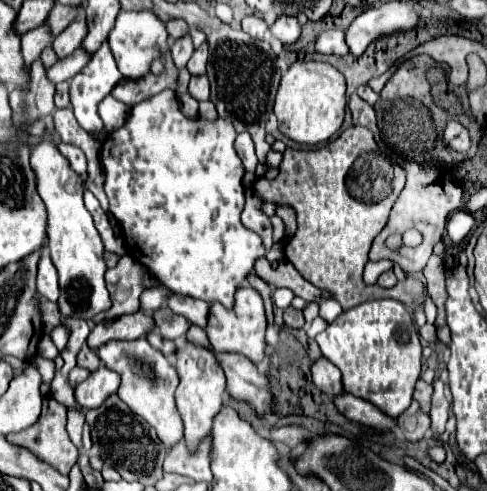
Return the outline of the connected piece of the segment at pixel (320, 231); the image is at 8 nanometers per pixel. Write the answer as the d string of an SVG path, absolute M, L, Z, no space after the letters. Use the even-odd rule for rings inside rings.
M352 125L322 149L286 149L278 175L274 179L258 177L252 189L262 201L288 205L296 211L298 229L288 241L284 257L306 281L332 291L344 311L378 297L394 297L412 309L416 303L424 301L422 283L414 277L400 281L392 289L364 285L362 281L370 245L384 229L390 209L404 187L404 179L404 169L378 149L372 133Z

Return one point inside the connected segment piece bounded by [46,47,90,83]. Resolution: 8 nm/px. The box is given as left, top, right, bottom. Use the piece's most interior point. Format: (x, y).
(65, 69)

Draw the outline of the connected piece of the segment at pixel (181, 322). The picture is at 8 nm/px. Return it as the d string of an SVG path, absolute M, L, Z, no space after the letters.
M160 307L158 311L152 313L152 319L154 319L154 325L156 325L156 331L164 337L164 339L178 339L182 335L186 335L190 323L182 317L182 315L176 315L172 313L168 307Z

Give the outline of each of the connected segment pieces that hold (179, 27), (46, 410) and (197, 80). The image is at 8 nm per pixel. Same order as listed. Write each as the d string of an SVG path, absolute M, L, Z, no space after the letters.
M172 19L172 21L168 21L166 27L168 27L168 33L170 33L172 39L180 39L180 37L184 37L184 35L188 33L188 25L186 25L186 21L180 21L180 19Z
M45 397L42 404L42 412L38 421L34 423L34 427L20 431L20 433L11 433L6 435L8 443L24 447L28 451L32 451L38 459L50 463L54 469L58 469L60 473L70 473L70 469L76 465L78 459L78 449L76 445L70 441L66 430L67 409L64 405L58 403L52 397Z
M200 75L200 77L192 77L188 93L196 99L196 101L206 101L210 95L210 87L208 87L208 77Z

